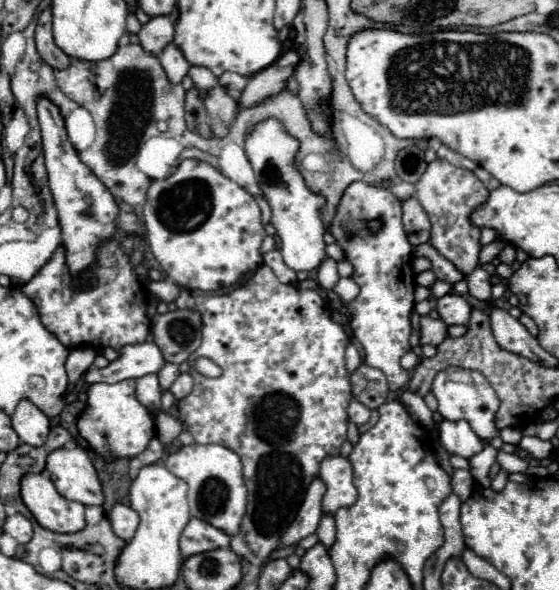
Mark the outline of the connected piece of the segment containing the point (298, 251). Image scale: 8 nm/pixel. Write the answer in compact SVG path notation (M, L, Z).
M274 118L264 120L256 124L254 132L246 140L246 156L252 164L254 176L258 180L258 186L264 192L264 198L268 200L272 208L272 224L280 236L280 252L284 256L284 262L292 270L314 270L320 266L320 262L326 258L326 244L322 240L324 224L320 220L320 206L324 204L324 198L320 194L312 194L304 178L300 176L294 156L298 152L298 140L292 138L282 130L282 124Z

